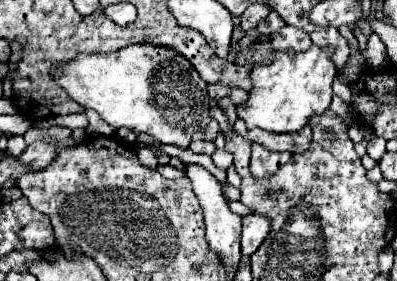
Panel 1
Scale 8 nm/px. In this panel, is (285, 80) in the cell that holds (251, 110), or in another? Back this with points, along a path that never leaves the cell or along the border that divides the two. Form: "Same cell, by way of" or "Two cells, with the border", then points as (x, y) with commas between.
Same cell, by way of (252, 111)

